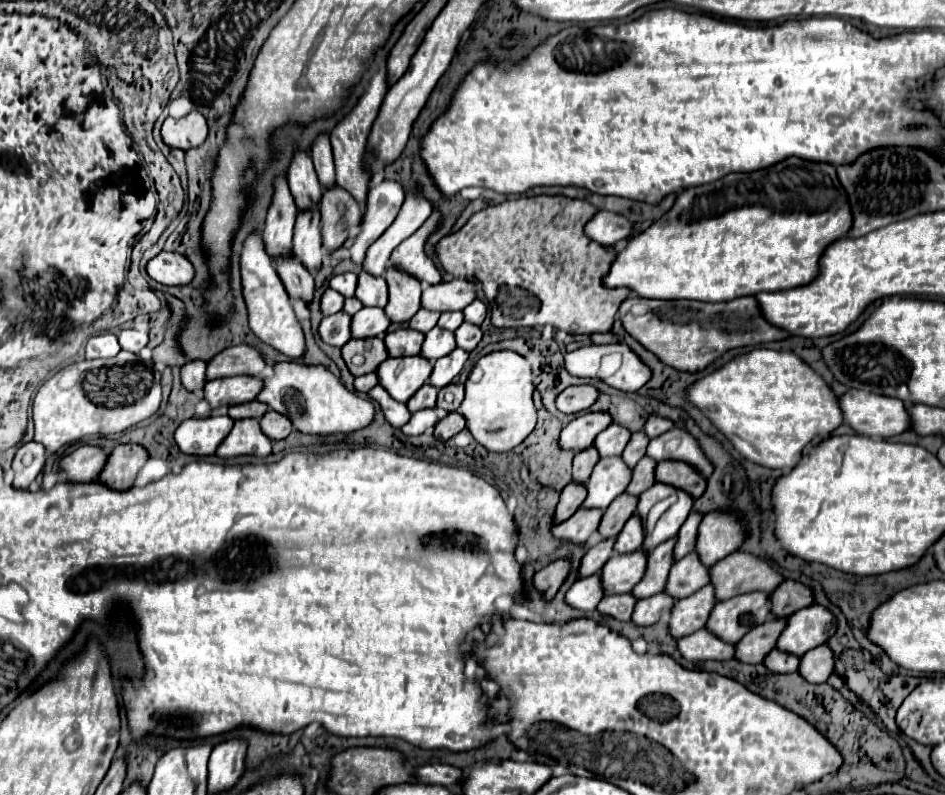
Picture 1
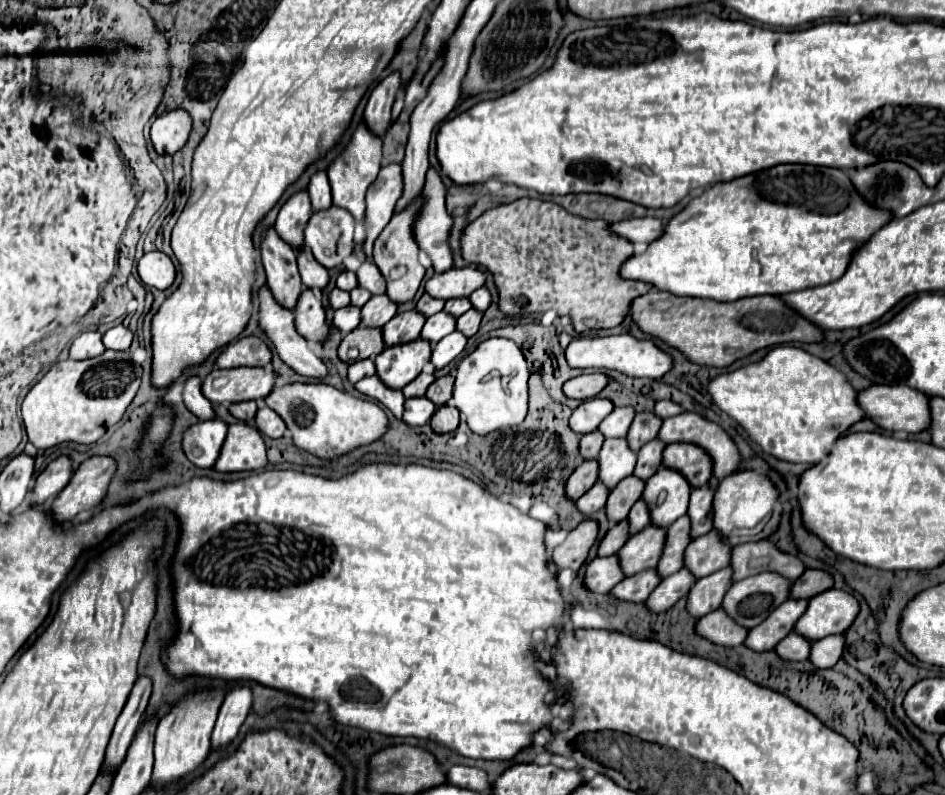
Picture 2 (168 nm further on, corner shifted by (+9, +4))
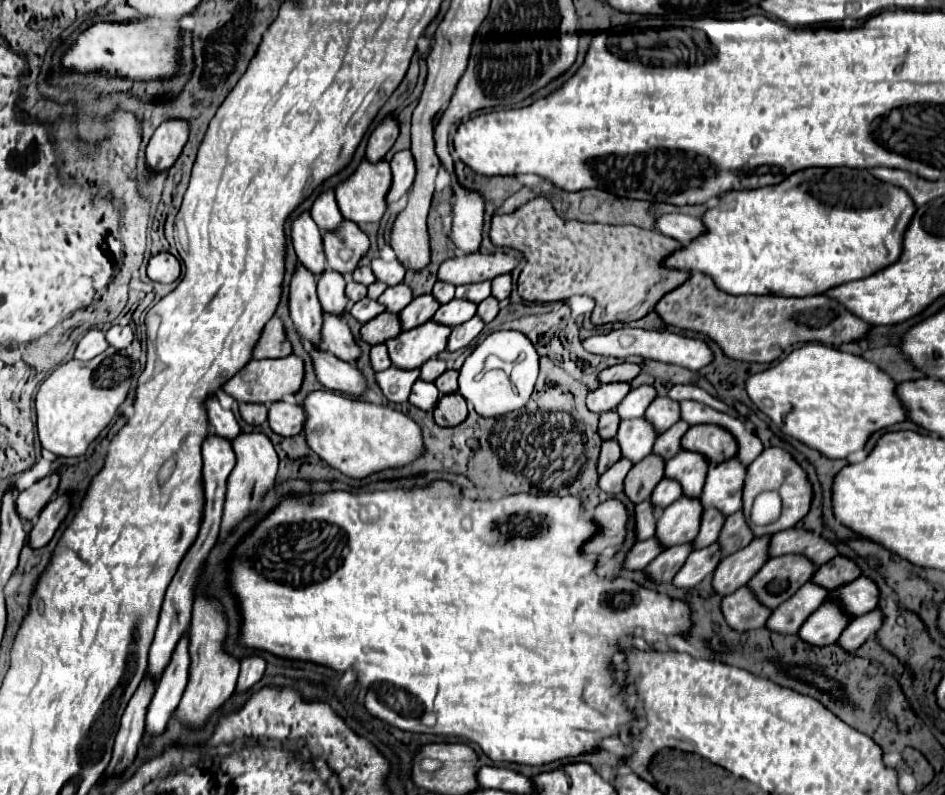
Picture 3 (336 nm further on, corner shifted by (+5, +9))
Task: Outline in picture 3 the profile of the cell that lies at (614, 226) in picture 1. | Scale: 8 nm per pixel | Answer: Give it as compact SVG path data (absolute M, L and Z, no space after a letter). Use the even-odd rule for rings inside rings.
M670 213L670 215L662 215L656 221L656 231L668 237L674 237L678 243L690 243L694 237L698 237L704 227L702 221L690 215L682 215L682 213Z

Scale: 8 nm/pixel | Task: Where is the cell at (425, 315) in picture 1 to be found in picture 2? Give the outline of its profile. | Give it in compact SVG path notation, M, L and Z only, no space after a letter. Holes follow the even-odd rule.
M424 294L420 300L418 300L418 312L422 312L422 314L426 314L426 316L432 316L432 314L436 314L436 312L440 312L442 308L444 308L444 300L440 300L440 298L434 298L434 296L430 296L430 294Z

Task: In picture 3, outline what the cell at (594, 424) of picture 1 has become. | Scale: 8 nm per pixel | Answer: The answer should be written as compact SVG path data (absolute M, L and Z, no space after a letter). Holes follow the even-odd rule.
M606 383L606 385L600 385L596 391L588 393L586 397L586 407L592 411L592 413L606 413L606 411L614 411L620 401L626 397L626 393L630 391L630 385L628 383Z

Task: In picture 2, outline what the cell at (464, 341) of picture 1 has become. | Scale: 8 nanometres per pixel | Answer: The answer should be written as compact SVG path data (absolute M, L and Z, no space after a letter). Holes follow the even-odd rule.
M472 308L472 310L468 310L466 314L462 314L462 316L458 318L458 330L460 330L464 336L470 338L470 336L474 336L474 334L478 332L480 320L482 320L482 312L476 310L476 308Z

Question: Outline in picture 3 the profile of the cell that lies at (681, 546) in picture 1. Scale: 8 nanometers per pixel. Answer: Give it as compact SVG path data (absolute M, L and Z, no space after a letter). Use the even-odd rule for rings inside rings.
M730 459L720 465L710 465L706 483L700 495L702 507L720 509L720 513L730 515L742 507L742 481L746 467L738 459Z

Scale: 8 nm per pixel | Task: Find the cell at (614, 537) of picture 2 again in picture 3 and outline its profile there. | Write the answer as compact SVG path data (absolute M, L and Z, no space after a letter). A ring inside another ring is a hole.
M644 501L636 505L634 509L634 531L636 531L636 541L644 541L646 537L654 537L656 529L656 511L652 509L650 501Z

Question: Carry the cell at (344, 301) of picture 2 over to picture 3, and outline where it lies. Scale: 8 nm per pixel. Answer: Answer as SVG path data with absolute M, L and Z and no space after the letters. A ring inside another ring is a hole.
M348 283L346 285L346 297L352 301L352 303L356 303L356 301L360 301L362 297L366 297L366 285L360 285L360 283Z

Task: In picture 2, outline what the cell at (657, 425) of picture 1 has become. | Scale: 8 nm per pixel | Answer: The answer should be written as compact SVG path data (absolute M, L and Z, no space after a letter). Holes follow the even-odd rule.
M660 400L656 402L654 406L654 412L660 416L660 418L668 418L668 416L676 416L680 412L684 412L684 408L672 400Z

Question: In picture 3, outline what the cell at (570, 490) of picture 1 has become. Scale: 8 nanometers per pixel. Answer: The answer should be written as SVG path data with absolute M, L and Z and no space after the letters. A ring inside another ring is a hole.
M616 439L604 441L602 449L600 449L600 457L598 457L598 475L602 475L608 467L612 467L618 459L620 459L620 447L618 447Z

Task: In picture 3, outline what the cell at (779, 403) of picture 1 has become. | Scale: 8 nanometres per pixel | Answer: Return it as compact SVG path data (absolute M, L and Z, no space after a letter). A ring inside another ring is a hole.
M806 343L800 349L788 353L780 363L768 367L766 371L754 373L744 381L744 391L748 393L752 403L762 413L766 413L776 427L784 423L784 435L830 459L846 459L850 453L864 447L870 433L906 419L902 405L896 401L894 387L896 383L874 363L850 353L836 351L822 343Z

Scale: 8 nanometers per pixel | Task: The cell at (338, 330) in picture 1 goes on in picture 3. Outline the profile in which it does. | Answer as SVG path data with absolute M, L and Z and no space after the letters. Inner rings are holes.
M364 297L362 301L354 303L350 309L350 315L358 321L358 323L366 323L370 319L374 319L376 315L380 315L384 311L384 307L378 301L372 301L368 297Z

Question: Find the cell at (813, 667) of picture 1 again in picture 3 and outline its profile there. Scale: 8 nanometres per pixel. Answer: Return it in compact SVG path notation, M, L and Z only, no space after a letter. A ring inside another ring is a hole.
M878 609L852 619L846 629L840 633L838 637L838 645L842 645L842 649L854 653L870 635L874 635L878 631L878 627L882 625L882 613Z

